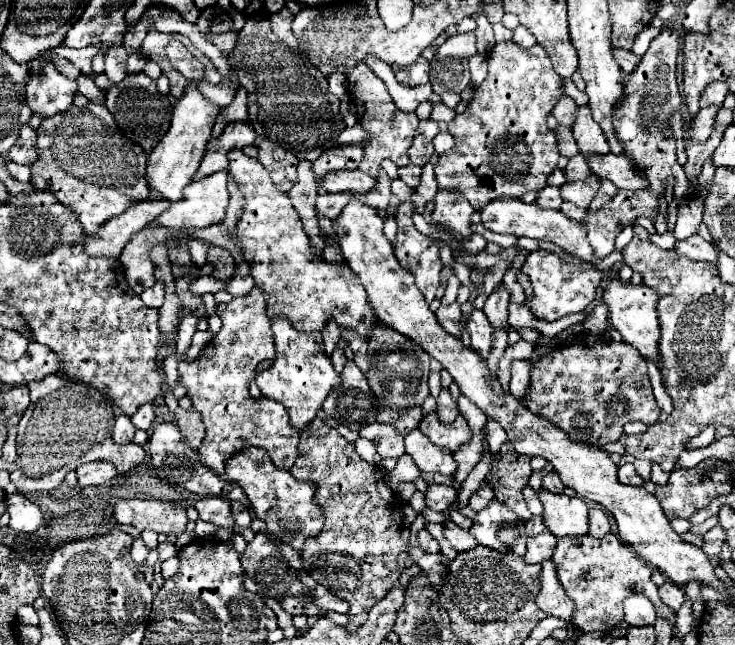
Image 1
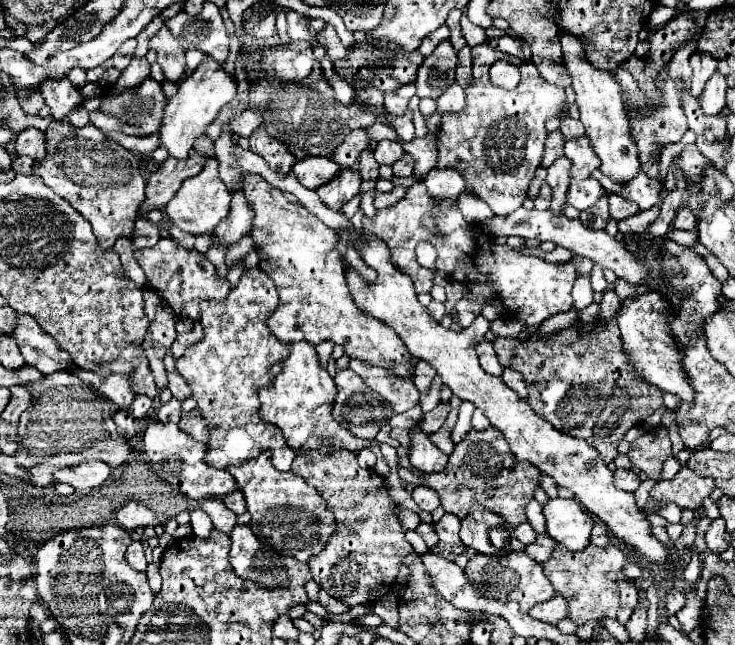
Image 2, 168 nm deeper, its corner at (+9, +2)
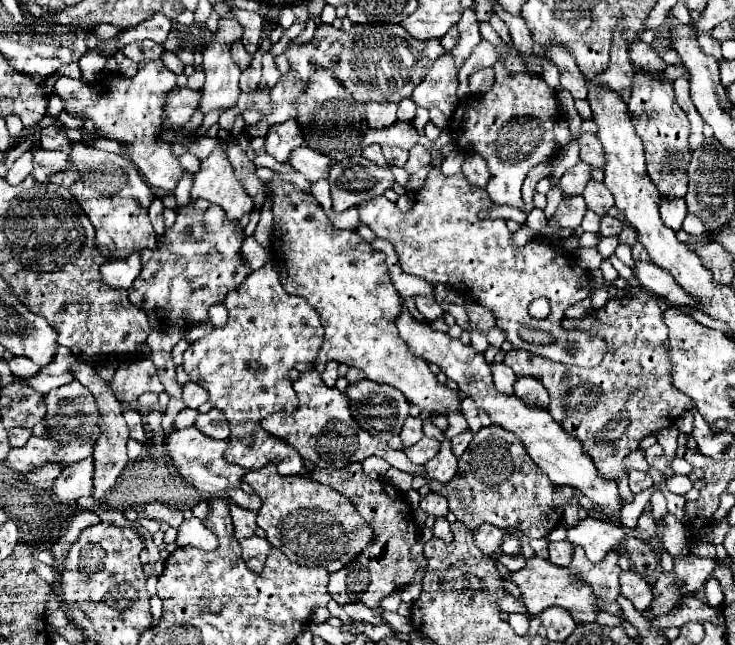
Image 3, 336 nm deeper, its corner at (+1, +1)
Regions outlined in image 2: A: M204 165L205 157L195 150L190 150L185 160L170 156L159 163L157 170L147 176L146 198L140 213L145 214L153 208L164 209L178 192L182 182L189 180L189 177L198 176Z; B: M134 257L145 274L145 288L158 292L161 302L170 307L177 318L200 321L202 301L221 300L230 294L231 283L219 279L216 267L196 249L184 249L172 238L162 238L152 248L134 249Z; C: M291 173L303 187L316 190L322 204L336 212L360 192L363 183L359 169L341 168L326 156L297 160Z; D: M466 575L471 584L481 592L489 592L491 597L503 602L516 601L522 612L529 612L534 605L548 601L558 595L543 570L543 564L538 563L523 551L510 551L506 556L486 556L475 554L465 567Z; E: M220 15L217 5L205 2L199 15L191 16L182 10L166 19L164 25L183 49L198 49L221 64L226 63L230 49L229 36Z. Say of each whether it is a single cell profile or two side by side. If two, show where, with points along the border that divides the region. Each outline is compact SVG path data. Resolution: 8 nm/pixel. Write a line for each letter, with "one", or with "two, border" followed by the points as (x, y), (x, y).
A: one
B: one
C: two, border (341, 168), (329, 179), (317, 190)
D: one
E: one

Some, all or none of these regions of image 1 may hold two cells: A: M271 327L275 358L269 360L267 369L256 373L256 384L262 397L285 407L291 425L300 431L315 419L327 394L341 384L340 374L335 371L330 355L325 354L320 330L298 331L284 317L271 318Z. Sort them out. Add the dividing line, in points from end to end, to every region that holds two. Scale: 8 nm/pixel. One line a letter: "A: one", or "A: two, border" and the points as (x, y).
A: one

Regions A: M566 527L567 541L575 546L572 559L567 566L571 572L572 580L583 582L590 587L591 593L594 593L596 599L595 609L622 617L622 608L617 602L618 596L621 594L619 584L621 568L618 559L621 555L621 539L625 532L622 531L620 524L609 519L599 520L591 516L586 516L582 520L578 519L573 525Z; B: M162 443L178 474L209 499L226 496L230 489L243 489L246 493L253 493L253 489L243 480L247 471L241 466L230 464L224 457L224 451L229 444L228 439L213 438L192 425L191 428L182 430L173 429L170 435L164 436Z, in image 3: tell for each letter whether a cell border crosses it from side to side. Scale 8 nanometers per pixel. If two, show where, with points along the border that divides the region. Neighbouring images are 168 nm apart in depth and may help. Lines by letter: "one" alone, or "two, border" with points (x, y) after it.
A: two, border (575, 547), (578, 545), (592, 561), (598, 561), (612, 549), (619, 550)
B: one

